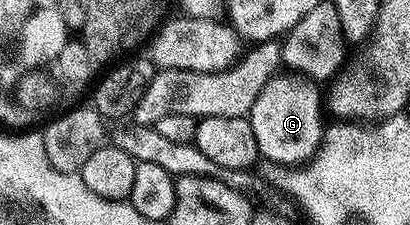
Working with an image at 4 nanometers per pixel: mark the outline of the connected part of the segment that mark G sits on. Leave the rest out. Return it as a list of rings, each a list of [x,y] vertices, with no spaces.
[[[276,73],[265,89],[257,93],[249,116],[253,125],[253,137],[257,137],[257,149],[264,160],[283,165],[305,163],[323,142],[325,134],[325,107],[321,102],[320,84],[300,73]]]

